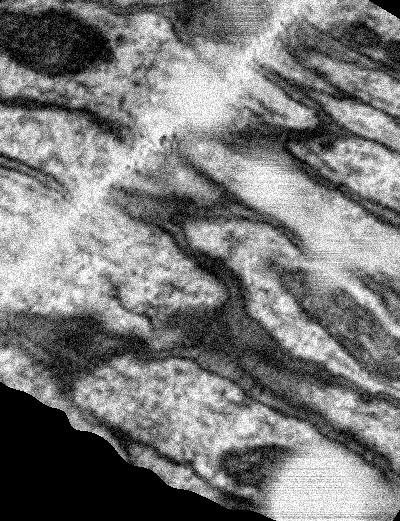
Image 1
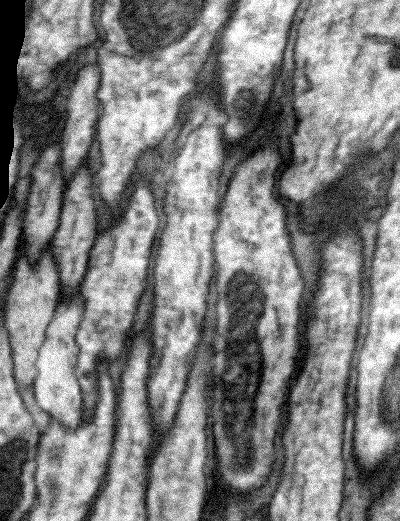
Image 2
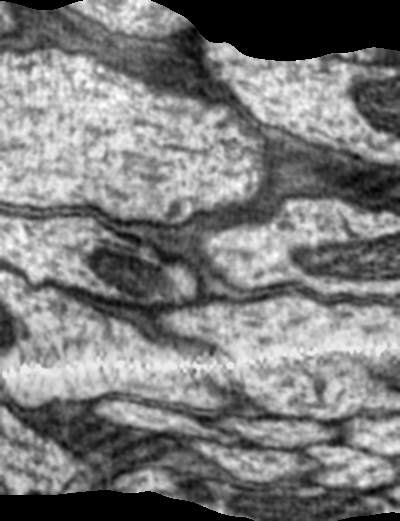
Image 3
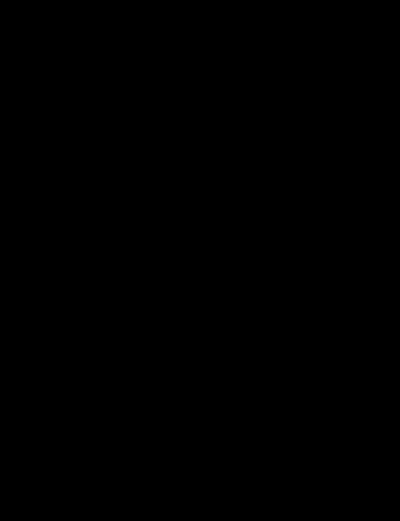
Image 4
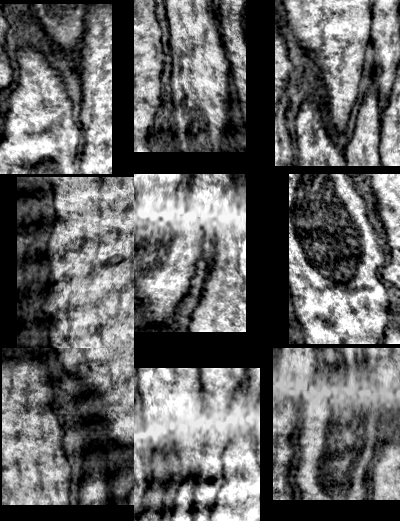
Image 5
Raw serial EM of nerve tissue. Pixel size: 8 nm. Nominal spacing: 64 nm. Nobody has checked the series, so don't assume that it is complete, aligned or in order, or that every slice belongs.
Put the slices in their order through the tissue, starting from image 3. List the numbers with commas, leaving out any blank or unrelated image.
3, 1, 5, 2

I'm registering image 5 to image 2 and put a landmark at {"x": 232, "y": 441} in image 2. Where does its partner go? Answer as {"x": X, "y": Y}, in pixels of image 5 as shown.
{"x": 348, "y": 465}

